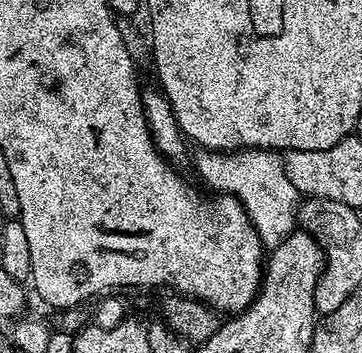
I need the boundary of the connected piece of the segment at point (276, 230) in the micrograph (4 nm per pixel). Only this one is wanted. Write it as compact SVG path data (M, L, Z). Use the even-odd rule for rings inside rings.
M196 149L191 152L190 159L196 162L197 173L213 187L213 192L232 195L243 205L261 245L266 249L282 245L282 241L297 230L296 213L302 196L290 182L283 158L277 152L245 149L235 153L217 153Z

